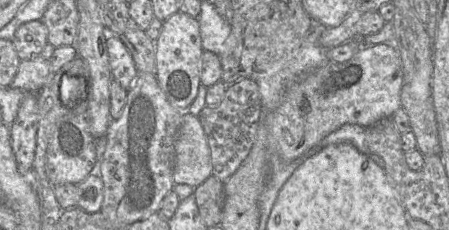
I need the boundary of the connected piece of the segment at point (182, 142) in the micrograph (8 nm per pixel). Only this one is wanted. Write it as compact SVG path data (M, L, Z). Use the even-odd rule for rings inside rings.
M182 114L175 146L174 184L196 188L211 175L210 149L199 118Z

